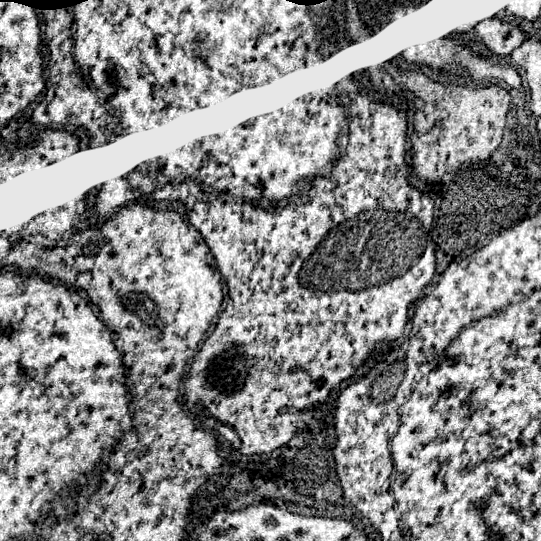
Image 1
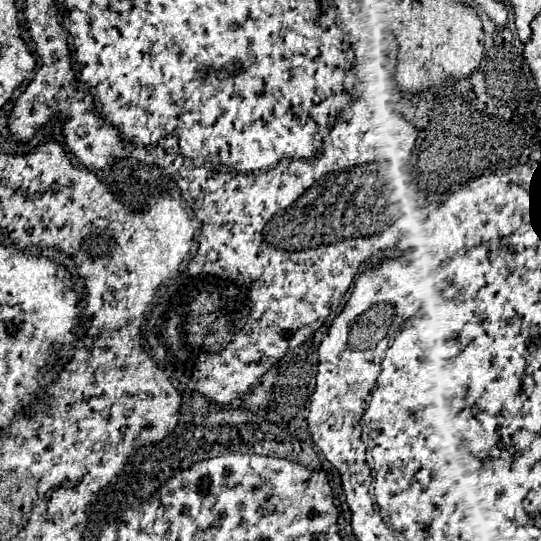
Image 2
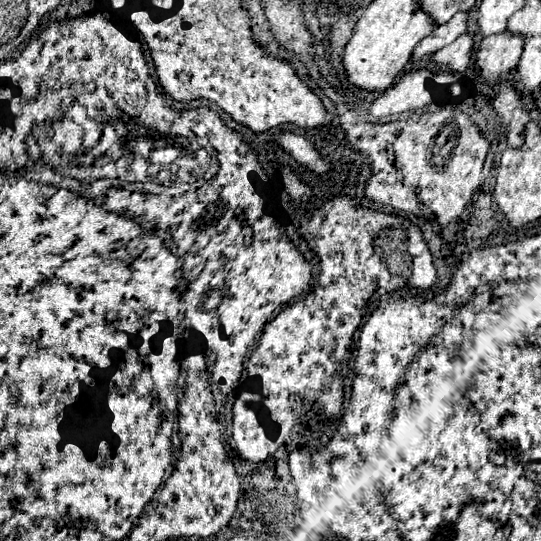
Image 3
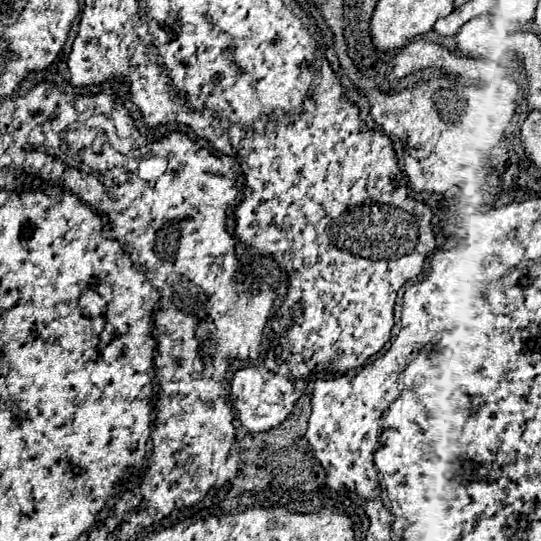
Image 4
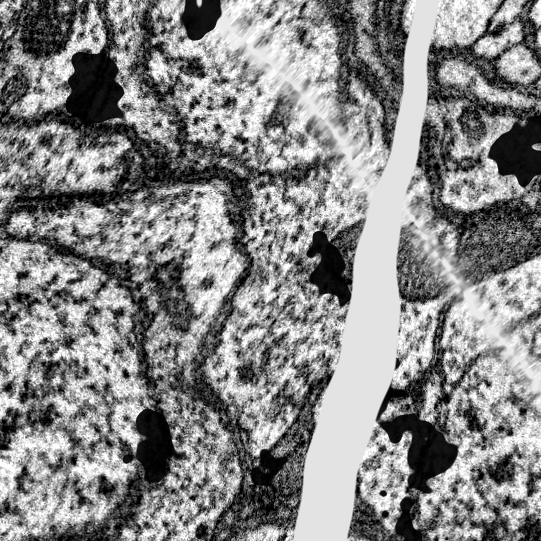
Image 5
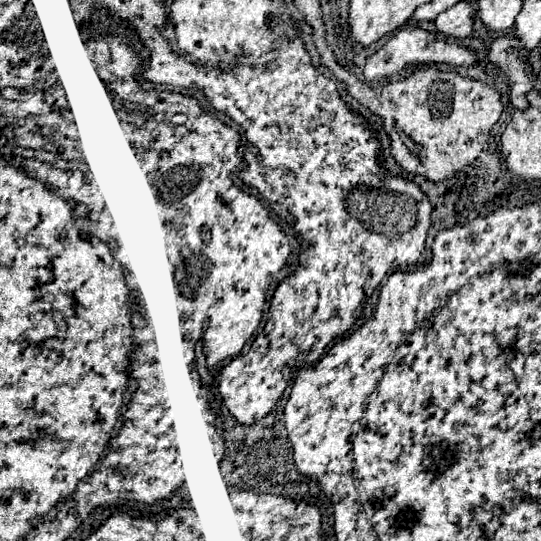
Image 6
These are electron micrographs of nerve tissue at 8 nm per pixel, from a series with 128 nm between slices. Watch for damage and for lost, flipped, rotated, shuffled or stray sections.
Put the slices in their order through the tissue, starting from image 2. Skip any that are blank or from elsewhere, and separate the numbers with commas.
2, 1, 5, 4, 6, 3

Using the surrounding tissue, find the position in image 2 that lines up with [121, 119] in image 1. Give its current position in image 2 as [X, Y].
[118, 92]

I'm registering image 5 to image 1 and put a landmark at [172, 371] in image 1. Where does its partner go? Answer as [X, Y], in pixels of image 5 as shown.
[174, 358]

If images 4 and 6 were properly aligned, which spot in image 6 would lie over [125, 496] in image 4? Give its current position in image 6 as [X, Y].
[72, 470]

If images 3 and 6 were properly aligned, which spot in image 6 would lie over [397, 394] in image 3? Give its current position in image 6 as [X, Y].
[384, 379]

